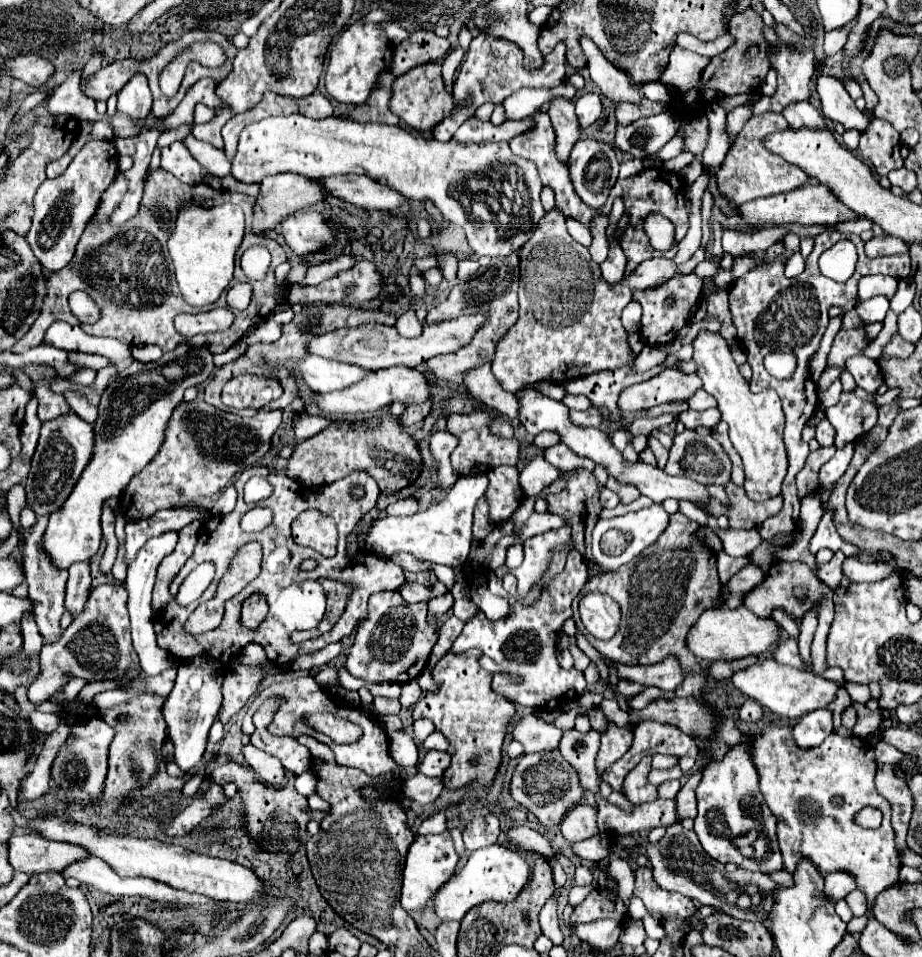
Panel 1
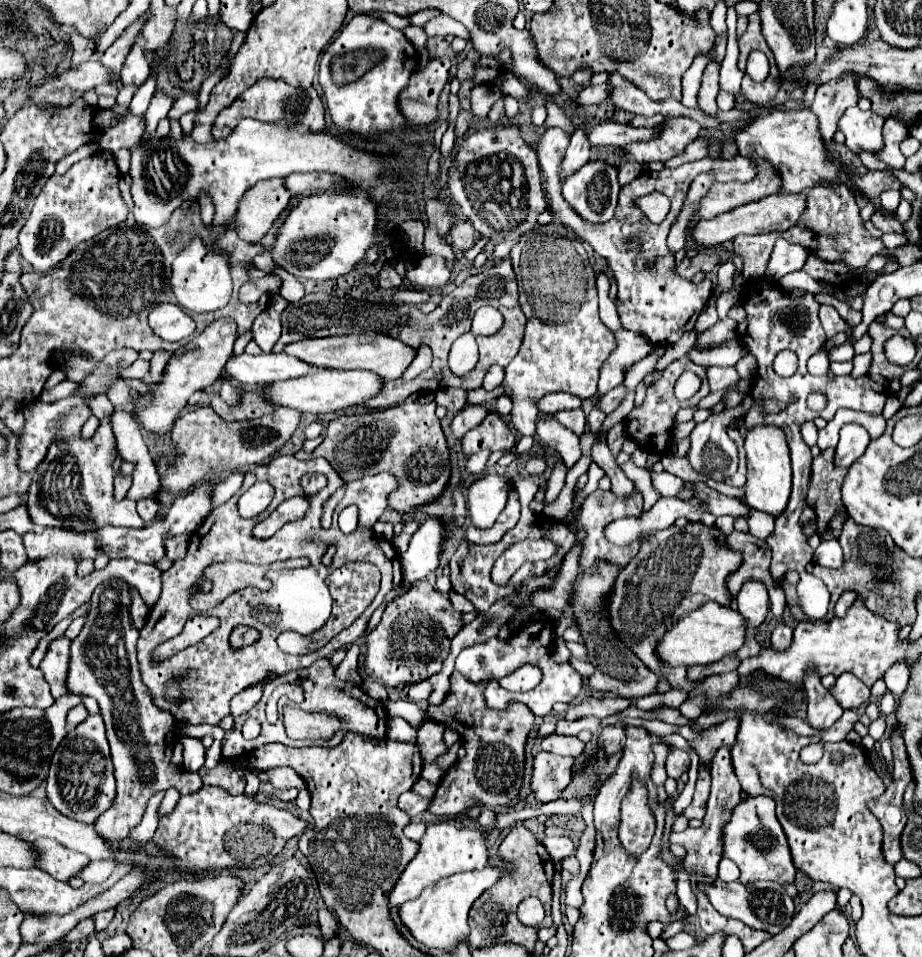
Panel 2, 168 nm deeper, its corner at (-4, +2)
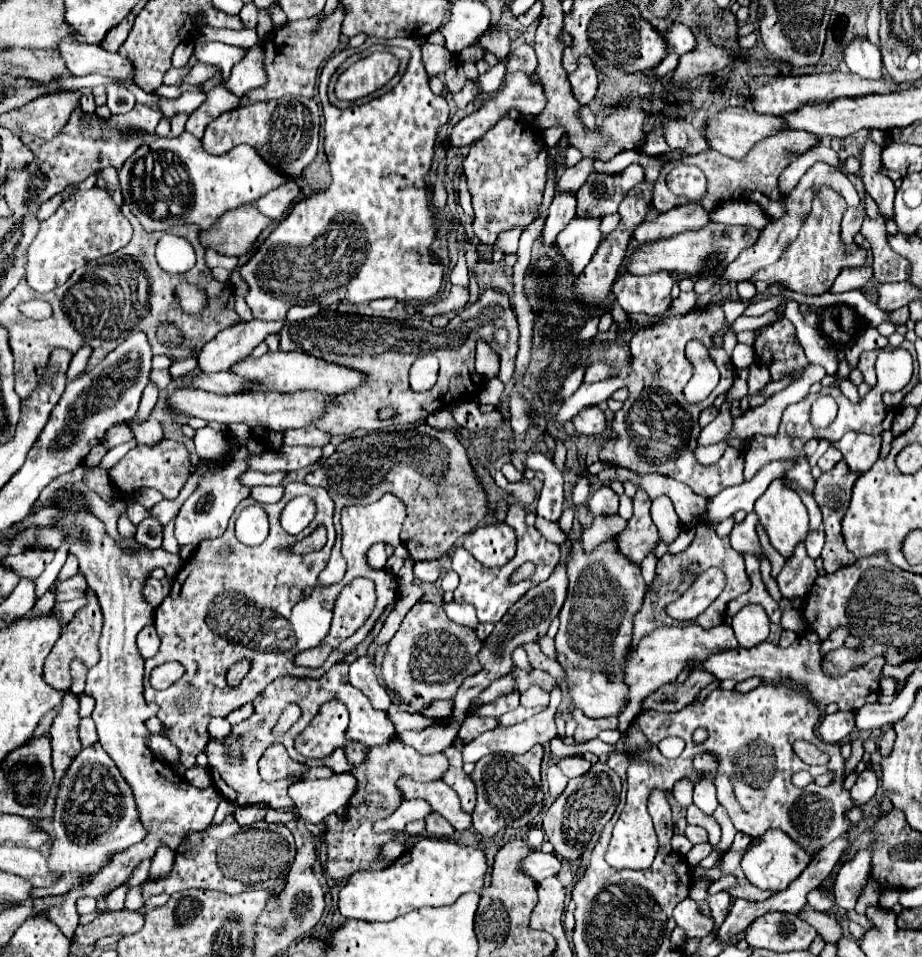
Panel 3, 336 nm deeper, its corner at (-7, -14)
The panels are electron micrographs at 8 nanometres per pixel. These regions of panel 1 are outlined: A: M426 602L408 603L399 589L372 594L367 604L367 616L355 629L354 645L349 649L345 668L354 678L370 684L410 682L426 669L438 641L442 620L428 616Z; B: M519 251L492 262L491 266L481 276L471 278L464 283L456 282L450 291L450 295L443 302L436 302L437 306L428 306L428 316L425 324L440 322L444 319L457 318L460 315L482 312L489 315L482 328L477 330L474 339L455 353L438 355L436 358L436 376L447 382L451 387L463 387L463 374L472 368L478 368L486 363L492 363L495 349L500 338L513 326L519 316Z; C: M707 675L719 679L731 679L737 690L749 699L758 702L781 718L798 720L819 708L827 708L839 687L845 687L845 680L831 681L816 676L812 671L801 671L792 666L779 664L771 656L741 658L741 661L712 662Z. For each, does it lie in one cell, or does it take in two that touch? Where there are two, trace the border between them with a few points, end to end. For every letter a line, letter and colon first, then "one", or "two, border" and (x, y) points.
A: one
B: one
C: two, border (759, 657), (751, 665), (736, 671), (731, 678)

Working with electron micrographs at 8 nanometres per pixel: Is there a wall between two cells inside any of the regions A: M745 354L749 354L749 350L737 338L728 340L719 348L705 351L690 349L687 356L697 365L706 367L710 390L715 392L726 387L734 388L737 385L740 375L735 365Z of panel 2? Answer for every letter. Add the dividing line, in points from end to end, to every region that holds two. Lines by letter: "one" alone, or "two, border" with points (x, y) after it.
A: two, border (706, 367), (710, 365), (734, 367)

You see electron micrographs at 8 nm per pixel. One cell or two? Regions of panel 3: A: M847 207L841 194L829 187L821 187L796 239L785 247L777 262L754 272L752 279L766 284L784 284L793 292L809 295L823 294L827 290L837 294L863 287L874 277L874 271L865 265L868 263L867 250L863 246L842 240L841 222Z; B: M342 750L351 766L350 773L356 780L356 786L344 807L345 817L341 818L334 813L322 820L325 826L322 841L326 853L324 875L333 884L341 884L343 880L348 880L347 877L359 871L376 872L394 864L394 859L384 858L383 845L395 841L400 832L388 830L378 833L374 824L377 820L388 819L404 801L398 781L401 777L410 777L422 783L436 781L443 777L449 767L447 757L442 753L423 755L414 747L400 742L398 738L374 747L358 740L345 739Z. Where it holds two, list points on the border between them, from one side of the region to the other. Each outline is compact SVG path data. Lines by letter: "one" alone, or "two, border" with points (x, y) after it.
A: two, border (865, 266), (845, 267), (837, 275), (829, 290)
B: one

